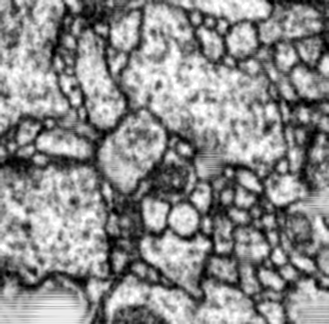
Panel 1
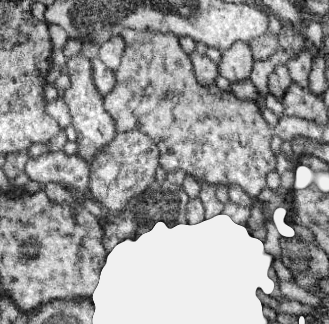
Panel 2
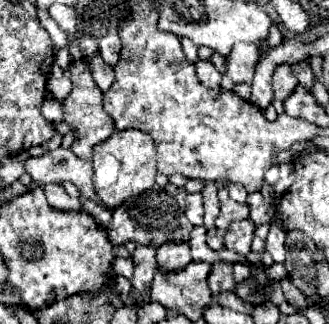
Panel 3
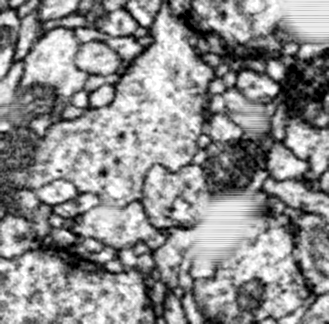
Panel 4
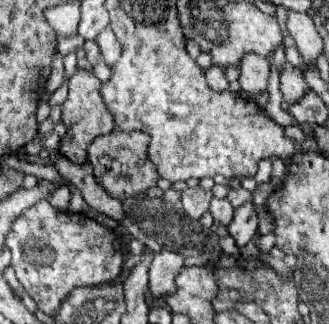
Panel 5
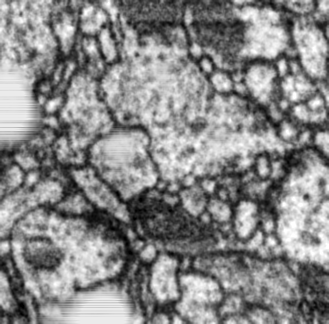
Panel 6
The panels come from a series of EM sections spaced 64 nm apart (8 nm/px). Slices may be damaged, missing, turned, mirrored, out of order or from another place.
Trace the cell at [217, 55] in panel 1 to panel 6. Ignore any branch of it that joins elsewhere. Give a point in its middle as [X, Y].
[221, 81]

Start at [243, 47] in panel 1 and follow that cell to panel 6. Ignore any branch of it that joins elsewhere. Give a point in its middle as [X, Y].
[260, 78]

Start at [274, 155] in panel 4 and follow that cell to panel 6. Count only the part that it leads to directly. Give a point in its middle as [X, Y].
[163, 284]

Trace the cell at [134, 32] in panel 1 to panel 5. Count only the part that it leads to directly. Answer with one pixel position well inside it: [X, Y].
[109, 45]

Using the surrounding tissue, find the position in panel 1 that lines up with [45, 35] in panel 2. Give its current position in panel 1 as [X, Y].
[57, 10]

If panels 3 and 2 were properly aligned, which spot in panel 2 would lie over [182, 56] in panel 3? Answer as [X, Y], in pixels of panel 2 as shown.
[182, 56]

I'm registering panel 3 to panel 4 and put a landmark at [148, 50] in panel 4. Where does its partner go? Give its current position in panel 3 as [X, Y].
[263, 116]

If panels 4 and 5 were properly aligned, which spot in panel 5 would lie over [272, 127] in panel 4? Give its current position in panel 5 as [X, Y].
[204, 249]

